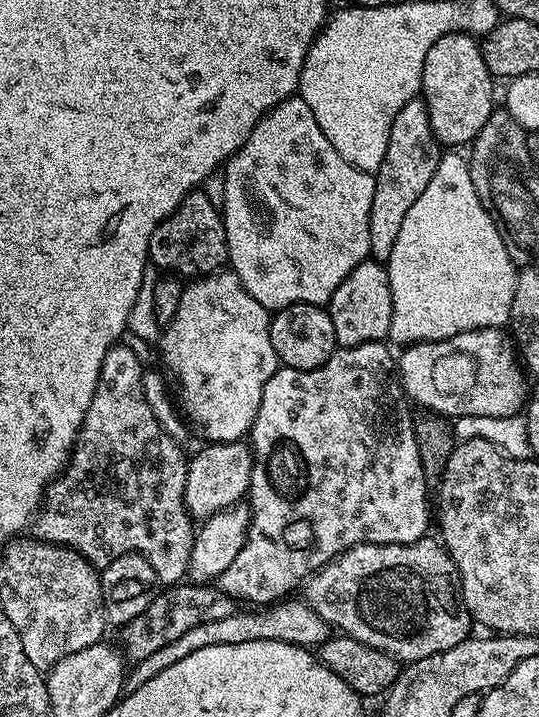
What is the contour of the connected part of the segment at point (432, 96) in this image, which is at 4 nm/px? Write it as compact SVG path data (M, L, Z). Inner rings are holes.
M451 32L426 53L422 70L422 99L428 107L432 134L444 146L465 146L475 141L476 135L493 119L492 83L494 77L484 61L484 49L477 37L463 32Z

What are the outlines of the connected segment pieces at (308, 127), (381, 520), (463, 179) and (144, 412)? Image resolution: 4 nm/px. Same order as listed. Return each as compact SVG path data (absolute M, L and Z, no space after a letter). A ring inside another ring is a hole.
M300 95L289 96L278 106L274 106L254 126L250 138L246 138L244 145L238 149L235 154L226 161L222 171L225 176L226 200L222 209L224 225L226 226L226 242L228 243L228 264L231 271L238 274L242 286L259 304L269 310L279 310L290 306L291 304L318 304L327 305L329 298L338 290L338 286L358 266L363 260L369 259L372 247L370 246L370 202L374 202L374 186L376 185L375 175L371 172L358 170L322 134L318 122L314 122L314 113L310 111L310 106Z
M387 343L363 344L354 348L340 348L321 368L303 372L297 368L277 367L276 373L266 382L262 390L262 402L252 423L250 447L252 449L252 477L248 487L247 499L250 501L252 521L248 527L248 537L238 550L238 559L256 560L256 572L264 568L268 580L252 580L252 592L264 592L264 606L271 605L277 598L284 598L296 583L307 581L314 572L320 571L325 564L336 559L347 548L355 544L413 544L425 539L428 528L428 495L430 489L422 474L422 458L418 458L418 442L413 417L408 417L409 405L406 403L404 389L398 379L398 364L394 352L388 349ZM280 568L288 576L280 576Z
M448 150L441 155L438 170L434 170L434 178L430 178L430 183L426 186L426 190L422 190L422 194L416 199L414 206L410 206L410 210L406 210L406 218L402 218L402 230L398 230L398 242L394 242L394 250L386 261L388 281L392 291L392 318L389 335L393 341L396 339L400 346L449 340L458 334L478 330L479 328L503 329L509 323L512 314L518 268L517 265L513 264L510 254L502 242L500 228L496 225L493 213L486 207L485 197L480 196L478 190L474 188L472 165L469 157L465 153L463 156L460 152L463 151Z
M117 342L106 354L100 371L100 385L96 388L94 398L90 402L90 410L84 419L84 425L80 428L80 435L73 448L71 456L68 458L68 466L63 473L56 477L48 485L47 492L44 493L42 507L34 520L35 539L42 540L48 544L54 544L62 548L70 548L78 553L82 558L91 562L92 567L103 570L110 566L116 558L122 558L131 552L138 552L142 556L148 557L150 566L154 566L154 574L157 581L164 586L176 586L188 575L188 563L190 562L190 550L194 539L194 521L188 515L184 506L184 491L186 490L186 478L188 477L188 460L180 453L180 448L160 429L160 424L156 421L156 416L152 413L152 408L148 405L148 400L144 397L144 368L140 365L140 360L136 357L136 352L132 348L127 348L124 342Z

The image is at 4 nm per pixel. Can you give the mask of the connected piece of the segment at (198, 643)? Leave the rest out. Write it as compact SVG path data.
M281 599L263 610L248 610L252 612L238 610L230 618L218 618L214 622L192 626L190 630L186 630L186 634L182 634L182 638L174 638L174 642L162 646L162 650L154 650L154 654L135 661L125 677L125 691L129 693L138 686L146 686L146 682L150 682L150 678L158 678L162 670L174 666L174 662L182 662L182 658L194 654L194 650L203 650L206 646L238 646L238 642L258 642L259 640L277 640L301 646L323 644L330 635L329 625L325 624L322 617L309 604L305 604L303 599L292 599Z

